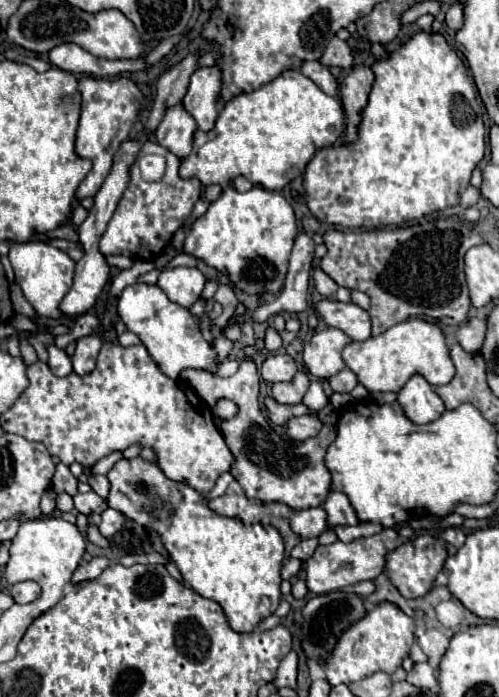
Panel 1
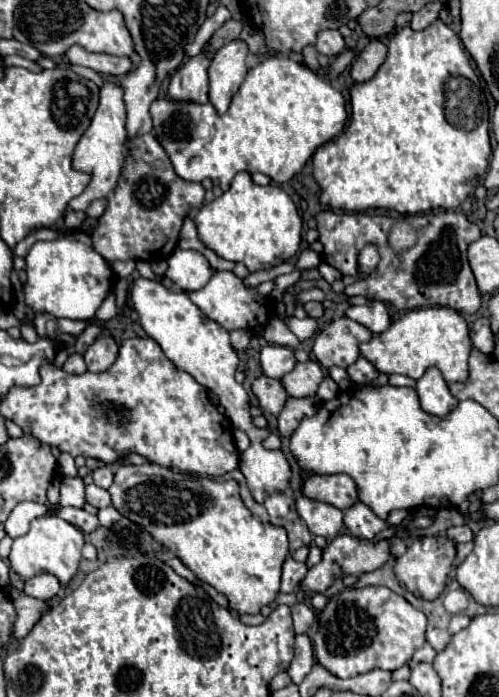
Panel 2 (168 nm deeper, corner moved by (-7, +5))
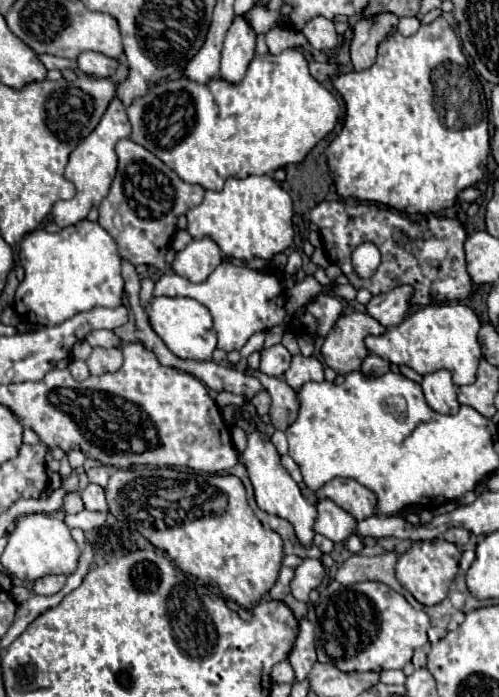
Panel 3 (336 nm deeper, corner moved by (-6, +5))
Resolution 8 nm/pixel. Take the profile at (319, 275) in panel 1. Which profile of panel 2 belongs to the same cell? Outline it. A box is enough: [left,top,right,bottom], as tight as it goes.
[319,262,341,284]

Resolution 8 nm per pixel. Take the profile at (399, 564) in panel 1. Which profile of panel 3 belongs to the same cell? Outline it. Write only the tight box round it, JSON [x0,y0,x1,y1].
[396,540,460,606]

